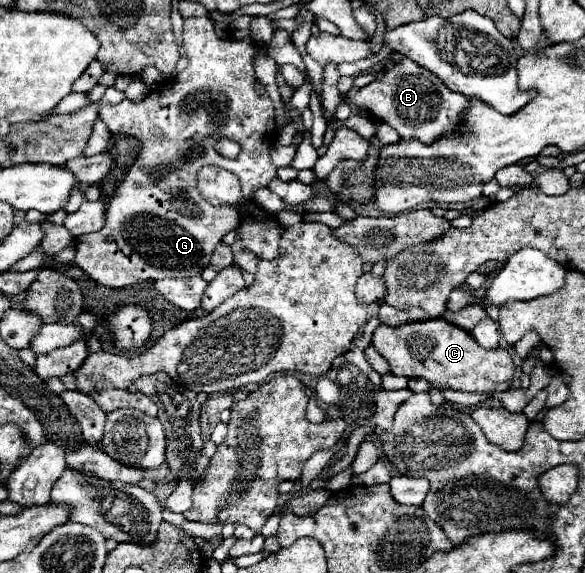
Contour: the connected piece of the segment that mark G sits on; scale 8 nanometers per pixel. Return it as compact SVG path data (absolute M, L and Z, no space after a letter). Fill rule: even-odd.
M209 17L185 19L183 27L183 47L187 53L187 67L175 79L167 81L163 87L151 91L143 101L123 99L119 105L101 105L99 119L115 135L131 136L141 141L141 151L125 181L117 187L115 197L107 203L107 225L75 241L75 263L89 273L93 281L107 287L129 287L141 281L159 281L165 277L183 279L201 275L209 267L211 255L217 243L229 231L239 227L237 207L213 207L197 191L197 171L203 165L219 165L233 171L241 179L245 195L251 197L259 187L267 187L277 175L277 167L271 163L270 149L277 141L278 130L273 101L267 95L255 91L255 71L253 57L259 53L255 39L237 39L233 35L219 37L215 33L215 21ZM221 139L233 139L241 145L237 159L225 159L215 151L215 143Z

